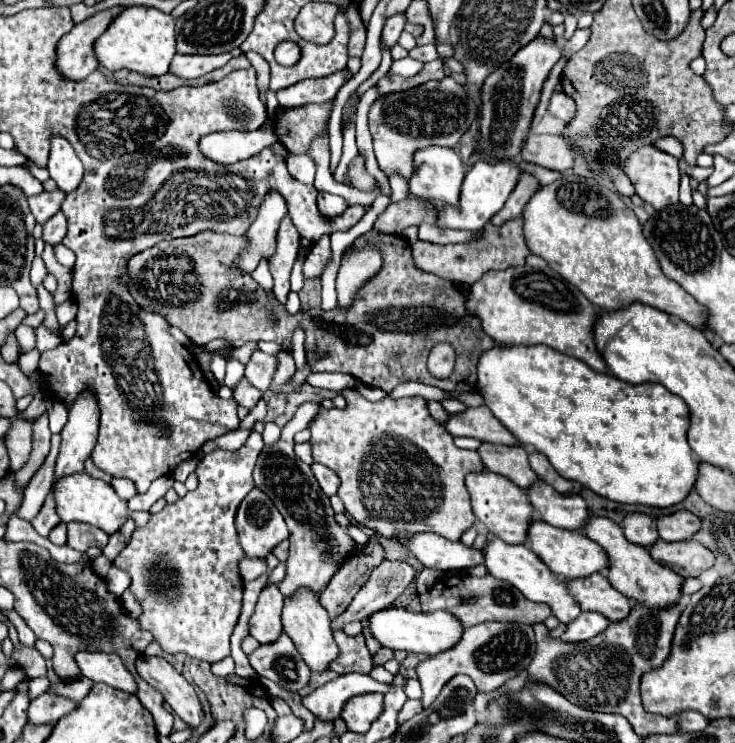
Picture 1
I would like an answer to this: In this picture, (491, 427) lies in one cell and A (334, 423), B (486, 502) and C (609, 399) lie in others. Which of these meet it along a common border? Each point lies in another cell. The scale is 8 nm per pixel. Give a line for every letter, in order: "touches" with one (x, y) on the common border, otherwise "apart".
A: touches (446, 430)
B: apart
C: touches (501, 423)

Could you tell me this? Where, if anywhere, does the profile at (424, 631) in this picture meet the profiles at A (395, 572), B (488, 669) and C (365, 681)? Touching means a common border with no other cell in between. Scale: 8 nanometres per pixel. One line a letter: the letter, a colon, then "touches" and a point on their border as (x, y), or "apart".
A: touches (379, 610)
B: touches (447, 648)
C: apart

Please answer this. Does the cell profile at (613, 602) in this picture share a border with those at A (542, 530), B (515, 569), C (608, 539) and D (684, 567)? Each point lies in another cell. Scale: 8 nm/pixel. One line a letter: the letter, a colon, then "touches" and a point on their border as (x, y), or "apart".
A: touches (583, 576)
B: touches (571, 595)
C: touches (616, 588)
D: apart

